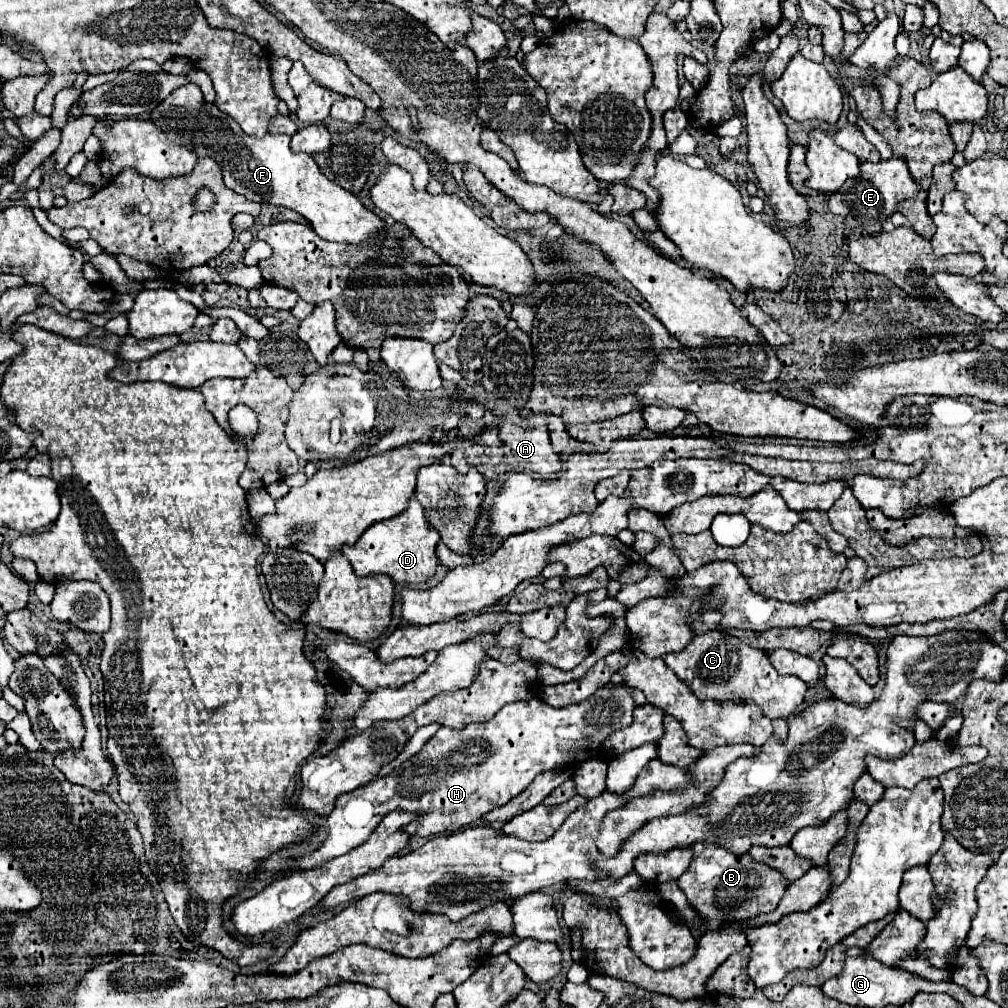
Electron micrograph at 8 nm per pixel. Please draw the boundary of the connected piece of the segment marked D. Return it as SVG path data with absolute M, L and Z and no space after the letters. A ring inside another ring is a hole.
M411 497L409 507L403 513L367 527L355 545L343 547L343 555L359 575L385 573L395 583L423 583L435 573L435 567L439 565L439 559L435 555L437 543L439 533L425 519L421 503Z

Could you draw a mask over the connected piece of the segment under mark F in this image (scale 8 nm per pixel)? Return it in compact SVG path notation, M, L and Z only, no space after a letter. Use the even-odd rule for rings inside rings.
M187 83L175 89L165 101L161 101L149 117L163 133L169 133L179 145L191 147L191 151L199 157L213 157L221 169L225 185L251 201L273 203L289 207L301 213L315 233L327 241L337 243L383 243L395 247L393 239L381 239L377 235L387 227L387 223L371 213L357 195L341 189L333 181L329 181L313 157L295 155L289 149L291 137L287 135L265 135L263 139L245 135L239 123L219 111L215 103L205 103L201 89L195 83ZM177 133L177 135L173 135Z

